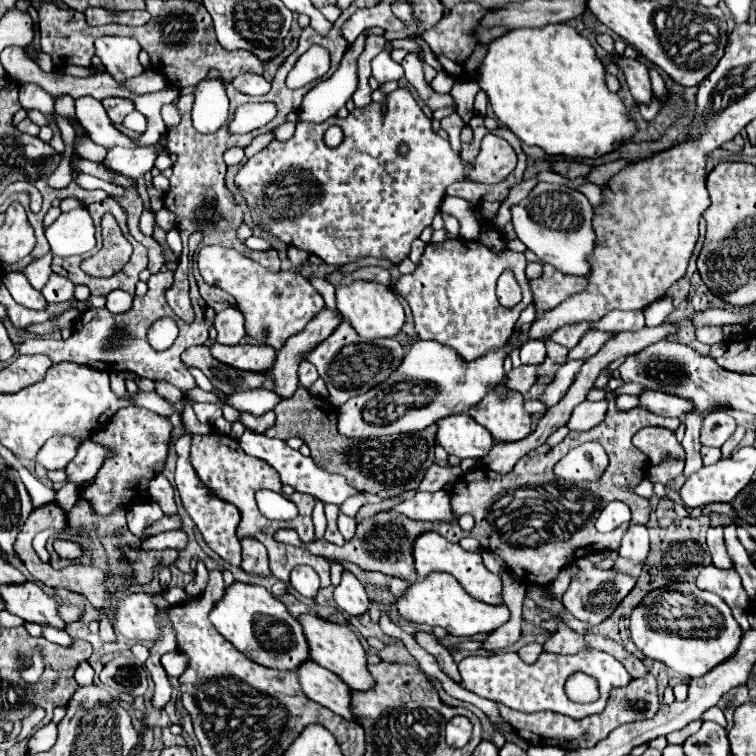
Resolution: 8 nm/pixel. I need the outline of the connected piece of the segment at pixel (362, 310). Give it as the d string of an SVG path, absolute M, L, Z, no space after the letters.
M352 281L350 285L336 287L336 307L346 321L356 329L358 335L376 339L376 337L396 337L404 323L404 309L396 293L382 283L372 281Z

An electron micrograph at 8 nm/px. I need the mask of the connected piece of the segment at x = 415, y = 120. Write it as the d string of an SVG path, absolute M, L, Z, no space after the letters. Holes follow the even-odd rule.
M396 89L396 91L388 93L384 105L386 105L386 115L384 115L384 117L382 117L382 105L376 103L376 101L372 101L370 105L366 105L366 107L362 107L362 109L354 109L346 119L330 117L330 119L324 121L324 123L298 123L298 125L296 125L296 133L294 133L292 139L288 139L286 143L282 143L282 141L272 141L272 143L270 143L268 147L264 147L260 153L256 153L254 157L250 157L250 159L242 165L242 169L238 171L238 175L236 175L234 181L236 181L236 187L238 187L240 195L246 199L248 209L252 211L252 221L254 221L254 225L258 225L264 233L270 233L272 237L280 239L282 243L286 243L286 245L290 245L290 247L298 247L298 249L304 249L304 251L308 251L308 253L318 255L324 263L334 265L334 267L340 267L340 265L344 265L344 263L356 261L356 259L366 257L366 255L372 255L372 257L386 257L386 259L390 259L390 261L394 261L394 263L400 263L400 261L410 253L410 243L412 243L416 237L420 237L420 233L422 233L424 227L428 227L428 225L432 223L432 219L434 219L434 215L436 215L436 211L438 211L438 207L440 207L440 201L442 201L442 197L444 197L448 185L452 185L454 181L464 179L464 175L468 175L470 179L476 179L476 181L480 181L480 183L490 183L490 185L494 185L494 183L500 183L502 179L506 179L506 177L514 171L514 167L516 167L516 151L512 149L512 145L510 145L506 139L502 139L502 137L498 137L498 135L494 135L494 133L488 133L488 135L482 139L482 147L480 147L480 155L478 155L476 163L474 163L470 169L466 169L466 167L464 167L464 161L460 159L458 153L452 151L450 143L432 131L430 119L422 113L420 105L416 103L416 99L410 95L408 89ZM330 125L340 125L342 131L344 131L344 141L342 141L342 145L338 145L336 149L328 149L328 147L324 145L324 141L322 141L324 131L326 131ZM402 141L408 143L408 155L406 155L406 157L400 157L400 153L398 153L398 145L400 145Z

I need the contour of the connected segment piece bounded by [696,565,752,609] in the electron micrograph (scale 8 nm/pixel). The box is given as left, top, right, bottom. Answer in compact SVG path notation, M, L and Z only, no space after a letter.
M706 565L706 575L698 575L696 585L700 589L716 593L720 599L724 599L724 603L730 609L734 607L750 609L752 607L752 601L746 595L736 569L718 569L714 565Z

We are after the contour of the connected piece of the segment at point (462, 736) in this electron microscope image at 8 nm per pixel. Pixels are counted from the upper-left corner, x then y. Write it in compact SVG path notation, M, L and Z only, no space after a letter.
M456 715L456 717L446 725L446 743L448 743L450 747L460 749L460 747L468 745L470 737L472 737L472 723L470 723L466 717Z

